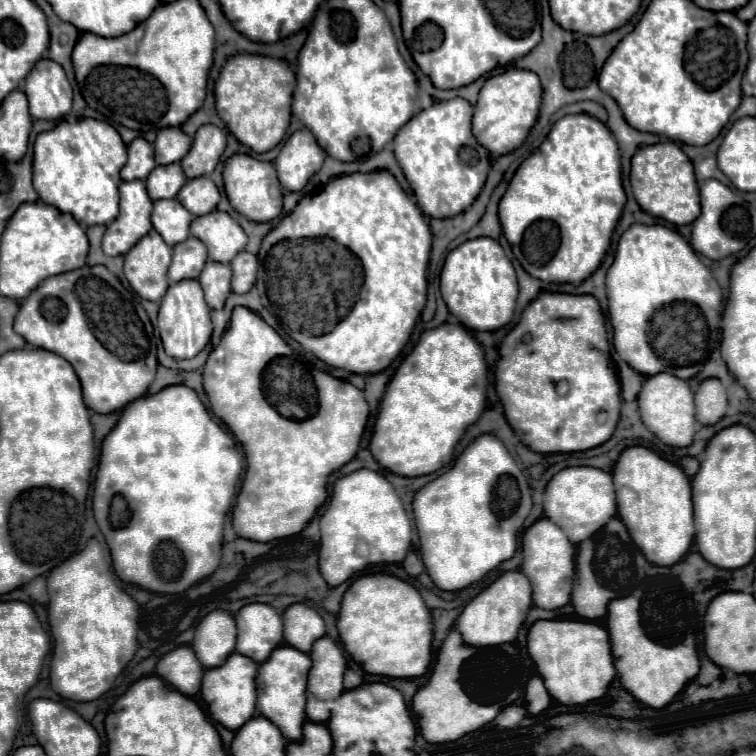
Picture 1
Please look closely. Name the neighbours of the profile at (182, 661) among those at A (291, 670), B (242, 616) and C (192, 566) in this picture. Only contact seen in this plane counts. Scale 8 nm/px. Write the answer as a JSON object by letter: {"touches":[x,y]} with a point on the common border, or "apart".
{"A":"apart","B":"apart","C":"apart"}

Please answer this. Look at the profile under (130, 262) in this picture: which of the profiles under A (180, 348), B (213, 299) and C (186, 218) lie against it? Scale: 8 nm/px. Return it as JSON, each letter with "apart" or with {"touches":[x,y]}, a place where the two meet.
{"A":{"touches":[164,293]},"B":"apart","C":{"touches":[161,237]}}

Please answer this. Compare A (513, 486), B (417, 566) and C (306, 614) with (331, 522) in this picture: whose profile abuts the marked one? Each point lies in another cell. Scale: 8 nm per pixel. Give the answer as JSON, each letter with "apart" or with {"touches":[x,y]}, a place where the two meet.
{"A":{"touches":[413,524]},"B":{"touches":[406,554]},"C":"apart"}

